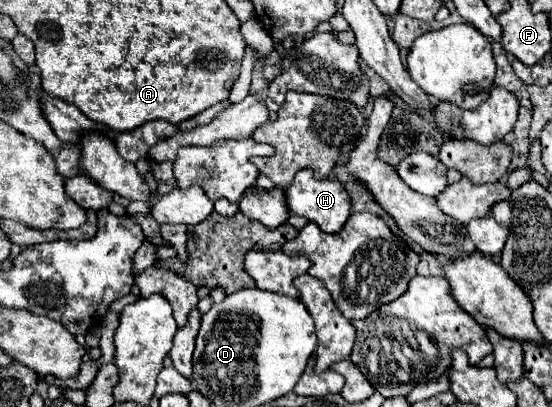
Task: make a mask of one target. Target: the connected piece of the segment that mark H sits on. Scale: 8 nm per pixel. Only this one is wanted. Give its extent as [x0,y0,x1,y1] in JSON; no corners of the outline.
[285,168,351,234]

